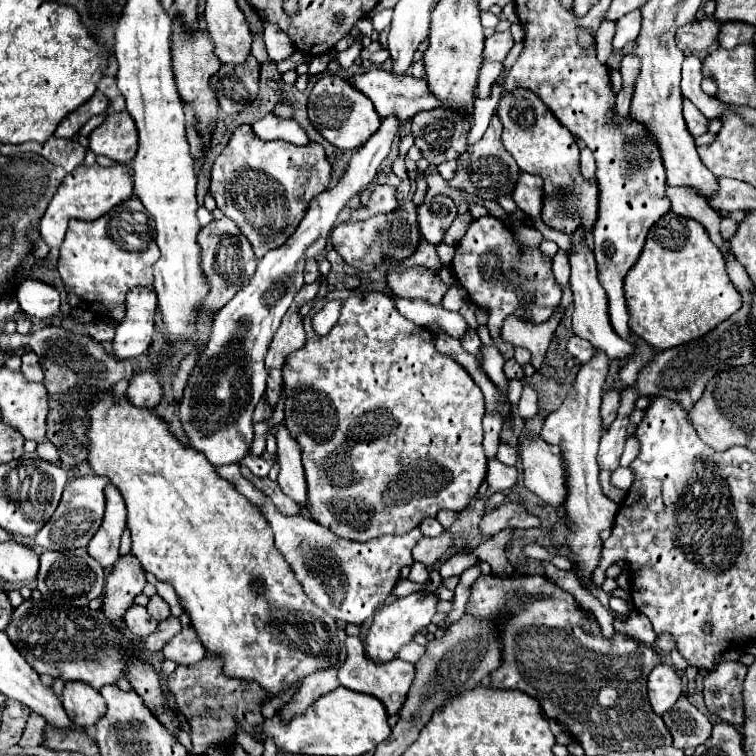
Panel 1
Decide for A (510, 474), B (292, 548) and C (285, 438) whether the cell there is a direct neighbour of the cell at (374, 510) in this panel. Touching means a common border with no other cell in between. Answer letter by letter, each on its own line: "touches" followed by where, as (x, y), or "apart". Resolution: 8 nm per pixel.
A: touches (487, 470)
B: touches (356, 540)
C: touches (301, 459)

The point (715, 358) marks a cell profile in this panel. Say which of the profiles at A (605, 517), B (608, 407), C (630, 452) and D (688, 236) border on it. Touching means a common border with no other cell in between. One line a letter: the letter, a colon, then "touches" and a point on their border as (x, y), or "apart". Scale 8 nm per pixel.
A: touches (597, 451)
B: touches (617, 412)
C: touches (622, 450)
D: touches (721, 321)

